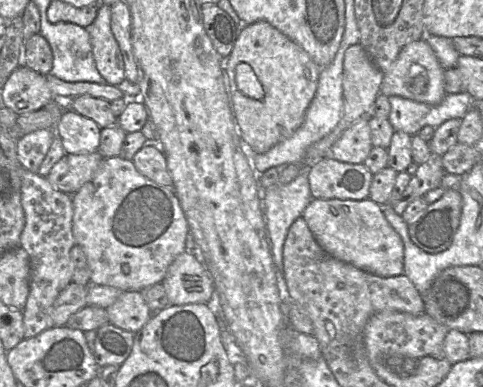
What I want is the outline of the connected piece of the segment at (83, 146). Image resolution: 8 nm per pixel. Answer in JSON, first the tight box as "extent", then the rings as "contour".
{"extent":[54,108,101,154],"contour":[[[70,108],[63,110],[54,127],[66,154],[92,153],[99,150],[101,128]]]}

